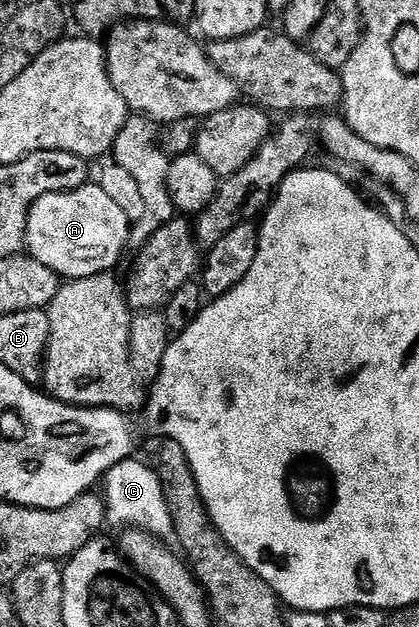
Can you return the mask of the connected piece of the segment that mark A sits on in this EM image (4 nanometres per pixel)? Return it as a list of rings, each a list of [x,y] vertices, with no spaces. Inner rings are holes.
[[[89,184],[37,200],[28,210],[24,244],[27,257],[46,264],[61,279],[71,280],[115,271],[124,249],[129,249],[131,236],[126,212],[102,192],[99,184]]]

